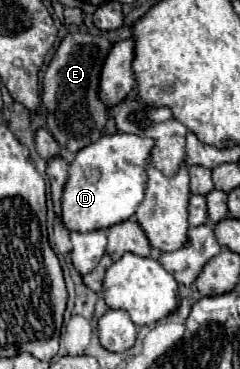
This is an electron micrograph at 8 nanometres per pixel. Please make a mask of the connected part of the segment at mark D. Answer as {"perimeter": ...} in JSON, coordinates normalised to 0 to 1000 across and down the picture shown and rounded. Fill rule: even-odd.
{"perimeter":[[[558,363],[425,369],[408,385],[342,401],[283,455],[283,493],[258,526],[258,607],[283,629],[433,623],[542,596],[600,537],[608,450],[642,379]]]}

